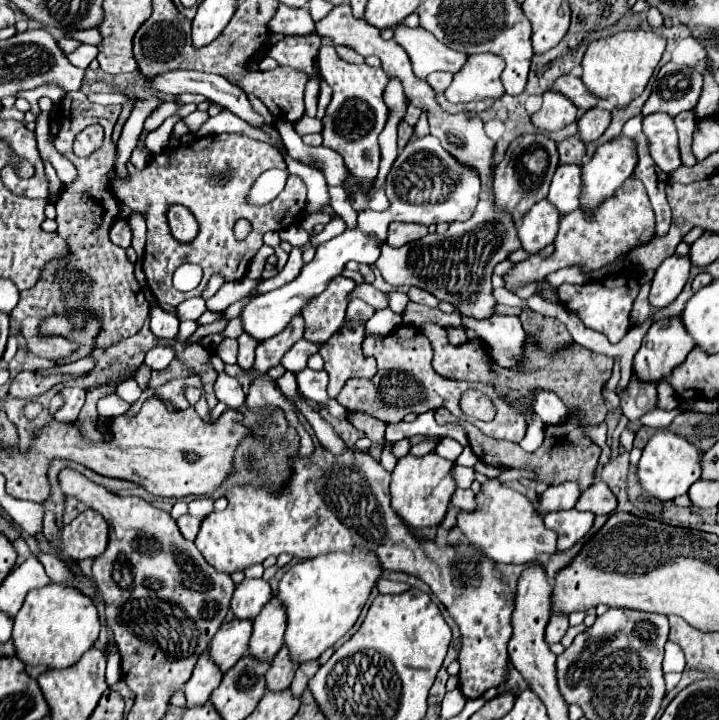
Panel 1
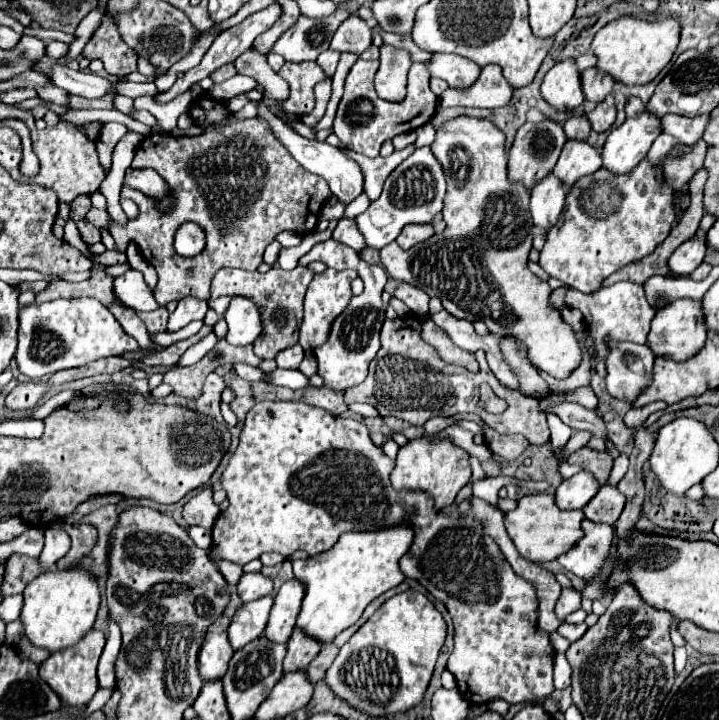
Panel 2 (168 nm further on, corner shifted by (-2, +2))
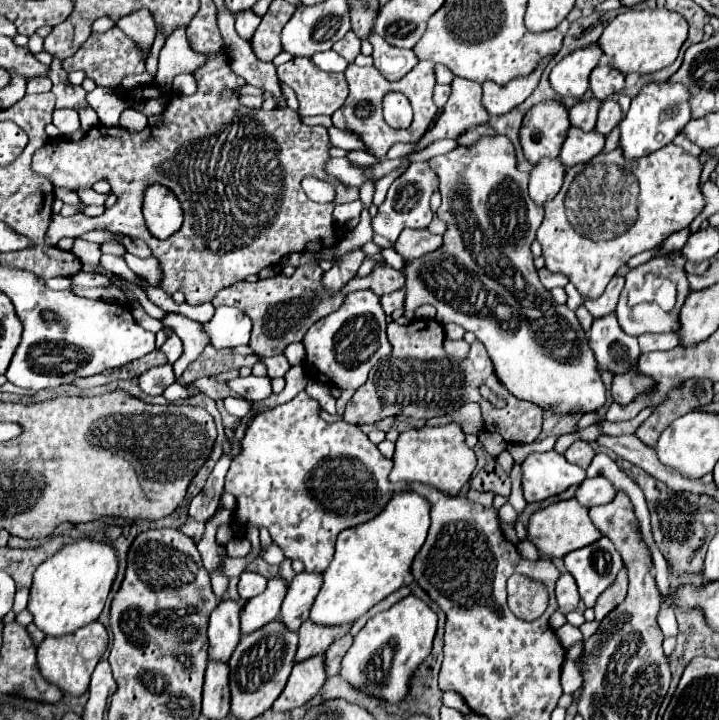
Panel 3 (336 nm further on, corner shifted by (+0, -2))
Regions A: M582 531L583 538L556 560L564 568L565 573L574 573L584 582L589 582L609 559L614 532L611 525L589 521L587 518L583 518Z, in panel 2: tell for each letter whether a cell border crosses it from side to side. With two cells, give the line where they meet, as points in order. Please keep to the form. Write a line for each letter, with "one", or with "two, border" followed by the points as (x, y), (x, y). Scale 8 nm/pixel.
A: one

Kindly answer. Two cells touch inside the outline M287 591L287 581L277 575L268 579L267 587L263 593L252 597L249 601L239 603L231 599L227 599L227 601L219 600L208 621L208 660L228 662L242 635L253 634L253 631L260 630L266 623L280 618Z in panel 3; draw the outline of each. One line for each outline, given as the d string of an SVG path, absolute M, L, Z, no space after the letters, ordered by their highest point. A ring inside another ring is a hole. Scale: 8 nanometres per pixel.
M279 575L267 581L263 593L242 603L240 611L240 632L242 635L253 634L266 623L276 621L281 616L281 608L288 591L288 583Z
M219 600L208 621L208 660L228 662L242 637L240 611L242 603Z

